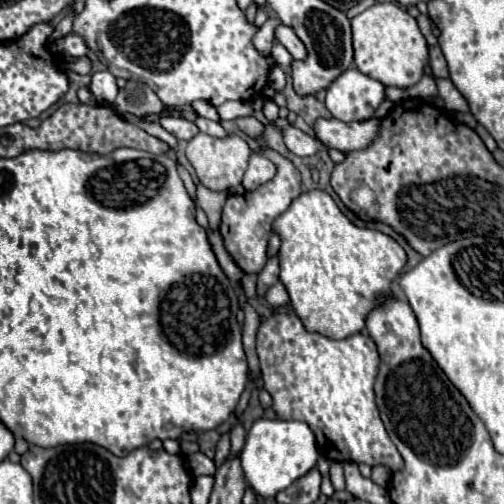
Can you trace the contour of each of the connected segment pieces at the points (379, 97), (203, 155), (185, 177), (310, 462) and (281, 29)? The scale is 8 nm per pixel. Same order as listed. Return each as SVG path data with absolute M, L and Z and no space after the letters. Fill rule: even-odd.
M355 67L347 69L327 89L325 105L339 121L371 119L375 109L385 101L385 85L363 75Z
M197 133L189 145L187 145L187 151L185 151L187 159L191 161L199 181L211 189L211 191L229 191L233 187L237 187L241 183L241 177L243 177L243 171L247 169L247 159L251 155L251 149L249 145L237 137L237 135L227 135L223 139L219 137L211 137L207 133Z
M179 161L177 162L177 169L189 195L192 199L194 199L194 194L196 193L196 184L194 184L191 175Z
M259 419L247 433L245 447L241 451L241 467L247 483L263 499L275 497L279 491L287 489L295 479L303 477L317 463L315 435L303 421L279 421L279 419Z
M277 25L275 27L275 39L291 53L293 59L303 59L303 55L305 55L303 43L299 43L299 37L295 35L295 31L291 31L291 27Z

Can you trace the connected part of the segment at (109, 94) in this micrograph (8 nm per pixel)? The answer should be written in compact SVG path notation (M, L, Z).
M99 71L99 73L93 73L91 75L91 83L89 83L89 91L93 93L93 97L99 101L99 103L105 103L105 105L111 105L117 97L117 83L115 83L115 77L109 73L109 71Z

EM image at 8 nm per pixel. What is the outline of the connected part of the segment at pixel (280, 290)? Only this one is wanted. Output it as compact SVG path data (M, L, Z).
M275 283L271 285L267 291L265 291L265 299L273 305L273 307L283 307L287 305L287 291L281 283Z

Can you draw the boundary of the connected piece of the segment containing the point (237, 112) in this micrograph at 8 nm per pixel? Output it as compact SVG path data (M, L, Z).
M227 101L223 105L217 107L217 113L221 119L225 121L233 121L237 117L245 117L245 115L251 115L251 107L245 103L245 101Z

